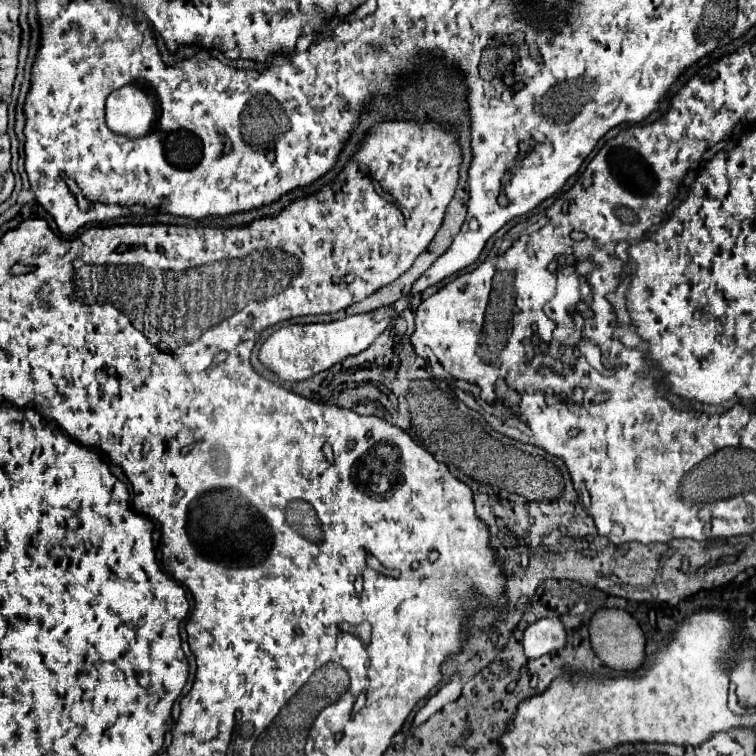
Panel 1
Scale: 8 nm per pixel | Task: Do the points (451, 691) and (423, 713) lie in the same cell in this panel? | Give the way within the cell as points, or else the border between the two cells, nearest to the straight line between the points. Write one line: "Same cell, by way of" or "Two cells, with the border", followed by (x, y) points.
Same cell, by way of (437, 701)

